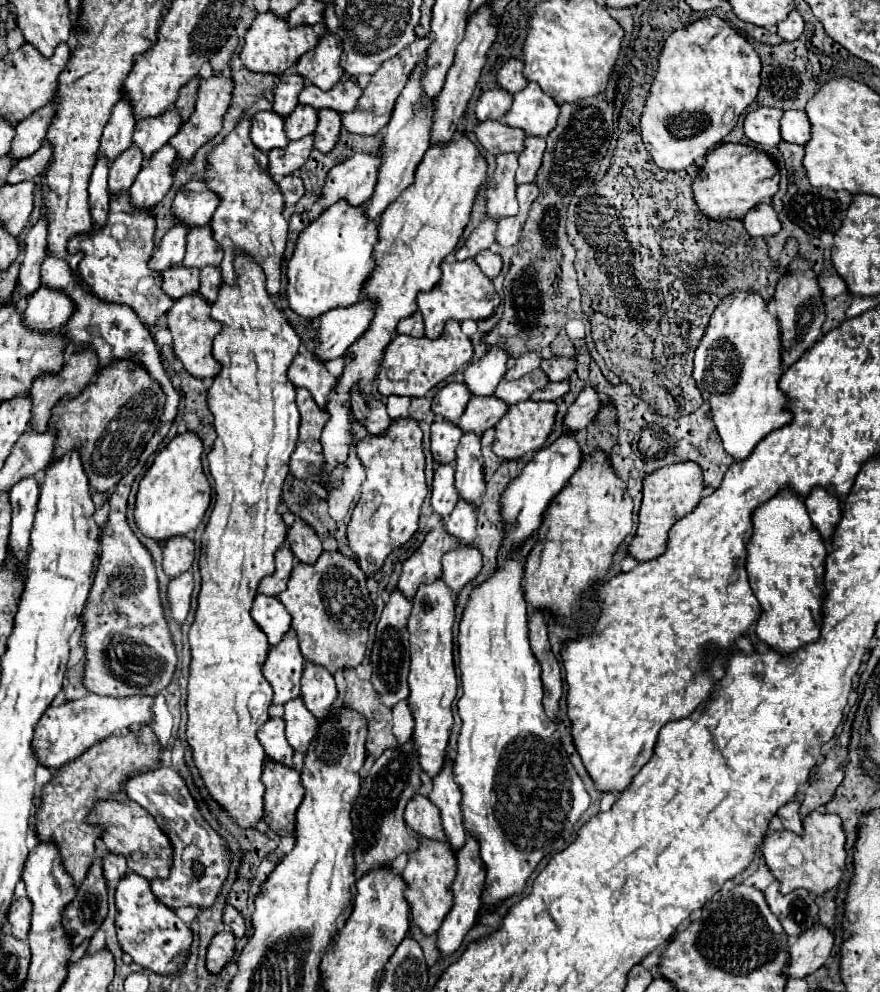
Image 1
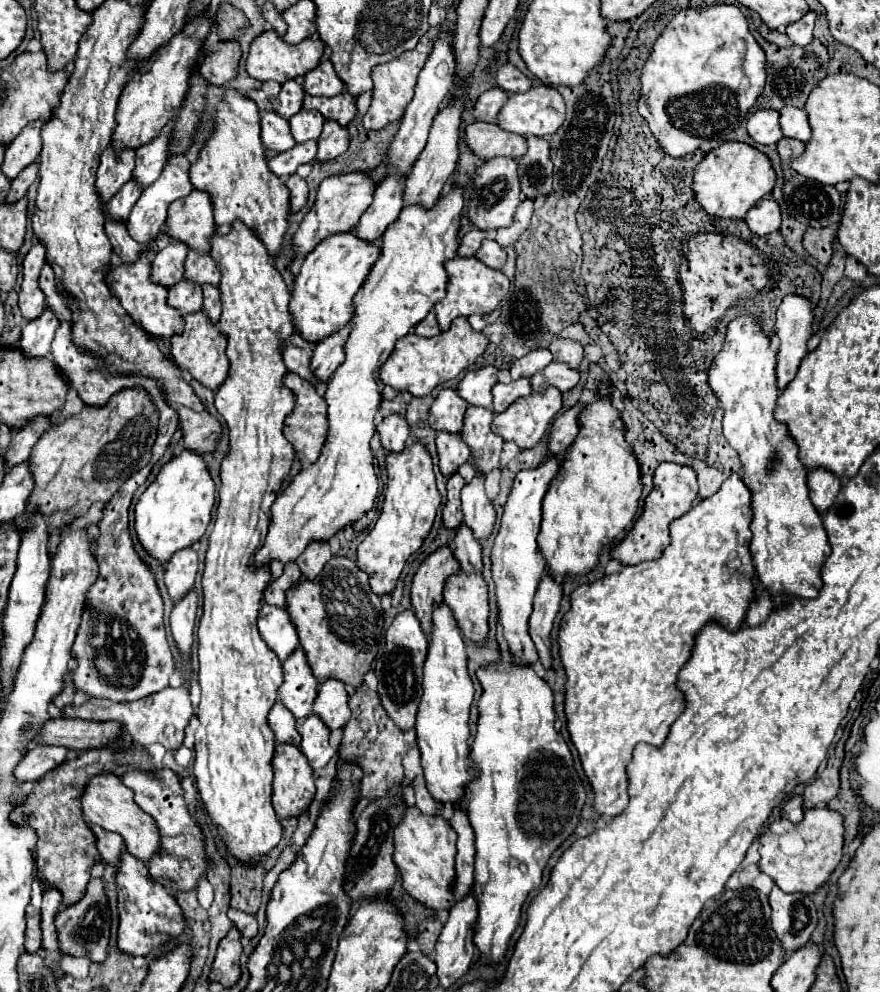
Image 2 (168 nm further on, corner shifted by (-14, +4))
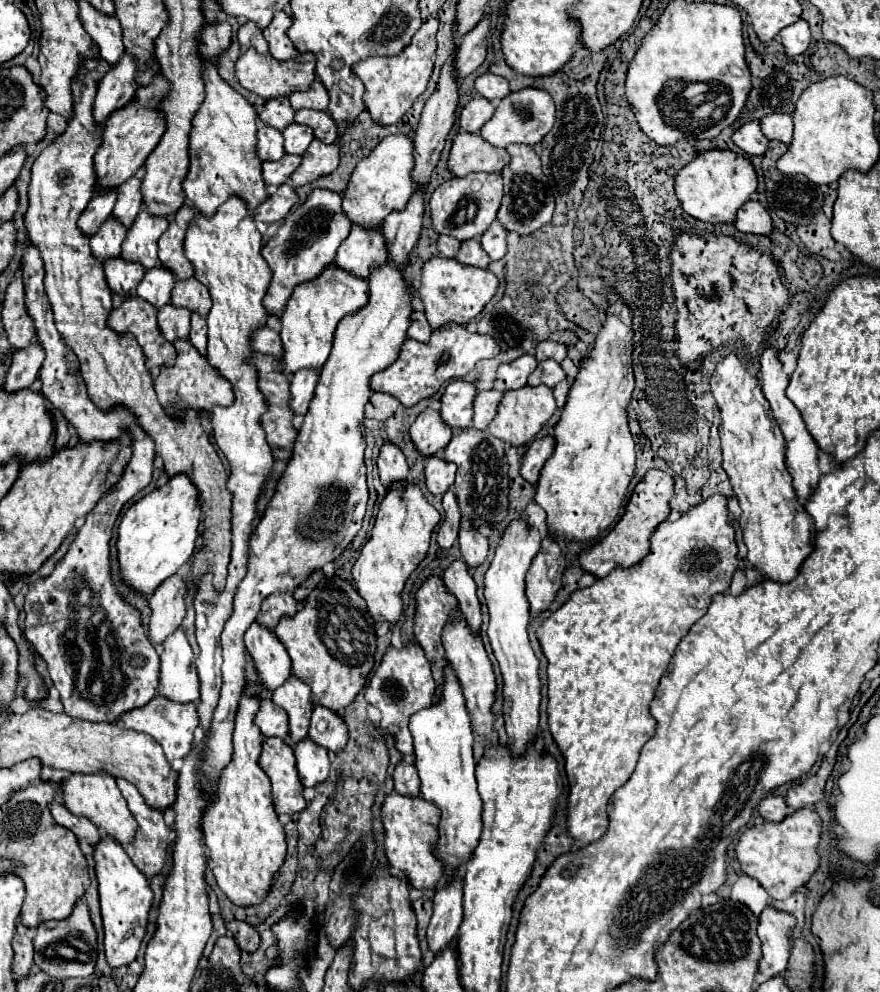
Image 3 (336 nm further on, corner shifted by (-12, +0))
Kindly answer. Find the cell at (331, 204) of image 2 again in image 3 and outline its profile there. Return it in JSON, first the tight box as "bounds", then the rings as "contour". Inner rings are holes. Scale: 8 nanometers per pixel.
{"bounds":[261,189,351,317],"contour":[[[315,189],[305,203],[297,205],[285,217],[283,227],[279,227],[261,249],[261,255],[273,275],[263,297],[263,307],[269,315],[277,317],[297,285],[319,277],[321,271],[333,263],[337,247],[347,239],[349,231],[351,221],[341,213],[341,195],[329,193],[329,189]]]}

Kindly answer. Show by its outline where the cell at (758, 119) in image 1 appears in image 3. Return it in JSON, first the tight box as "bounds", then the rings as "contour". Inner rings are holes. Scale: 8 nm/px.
{"bounds":[733,121,767,155],"contour":[[[759,121],[745,123],[733,133],[733,143],[747,155],[763,155],[767,151],[767,137],[761,133]]]}

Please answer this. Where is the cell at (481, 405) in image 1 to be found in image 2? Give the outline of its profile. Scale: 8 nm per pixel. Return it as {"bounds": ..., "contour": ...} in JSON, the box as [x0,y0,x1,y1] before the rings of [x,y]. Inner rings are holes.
{"bounds":[461,407,505,473],"contour":[[[469,407],[461,431],[461,437],[471,447],[469,463],[479,467],[483,473],[489,473],[491,469],[499,467],[499,455],[505,443],[503,437],[491,431],[491,423],[495,415],[497,413],[493,409]]]}

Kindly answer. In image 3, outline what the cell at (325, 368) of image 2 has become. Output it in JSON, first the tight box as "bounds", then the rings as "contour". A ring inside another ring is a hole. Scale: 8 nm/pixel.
{"bounds":[289,369,319,417],"contour":[[[301,369],[301,373],[295,373],[291,379],[291,387],[289,387],[289,407],[295,413],[295,417],[303,417],[307,413],[307,407],[311,403],[315,385],[319,381],[319,371],[313,373],[311,369]]]}

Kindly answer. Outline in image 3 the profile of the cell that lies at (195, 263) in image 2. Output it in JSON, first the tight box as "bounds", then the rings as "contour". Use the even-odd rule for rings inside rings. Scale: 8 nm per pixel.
{"bounds":[171,281,209,317],"contour":[[[177,281],[171,295],[173,307],[185,307],[191,313],[199,313],[201,317],[207,317],[209,313],[209,291],[199,281]]]}

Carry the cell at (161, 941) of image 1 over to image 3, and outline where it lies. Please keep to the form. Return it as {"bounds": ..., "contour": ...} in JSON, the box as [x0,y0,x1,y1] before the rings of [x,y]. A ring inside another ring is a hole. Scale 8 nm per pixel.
{"bounds":[93,835,153,967],"contour":[[[103,835],[97,841],[97,845],[93,847],[93,859],[95,859],[95,877],[99,885],[97,891],[99,891],[101,917],[103,917],[105,957],[111,967],[123,967],[137,957],[139,945],[147,929],[147,915],[151,909],[153,891],[149,889],[145,875],[133,865],[129,855],[125,853],[123,845],[117,843],[113,837]]]}

